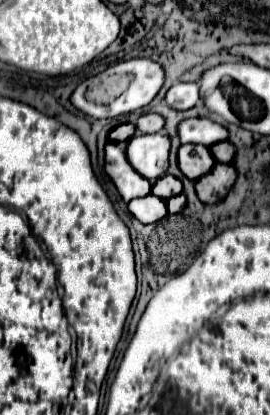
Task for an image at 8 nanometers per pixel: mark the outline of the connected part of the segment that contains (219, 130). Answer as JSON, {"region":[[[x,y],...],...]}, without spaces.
{"region":[[[185,119],[179,125],[179,139],[181,143],[201,143],[211,147],[219,141],[227,141],[229,131],[211,119]]]}

